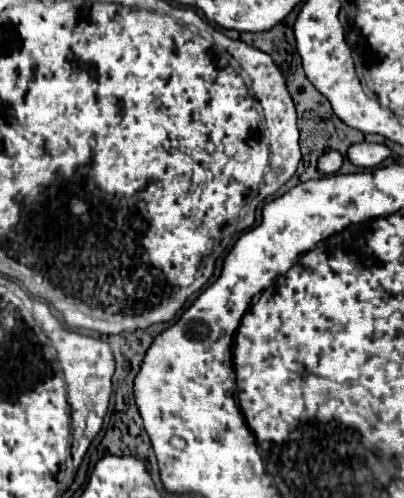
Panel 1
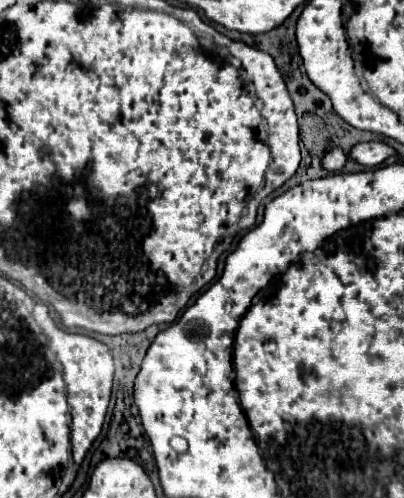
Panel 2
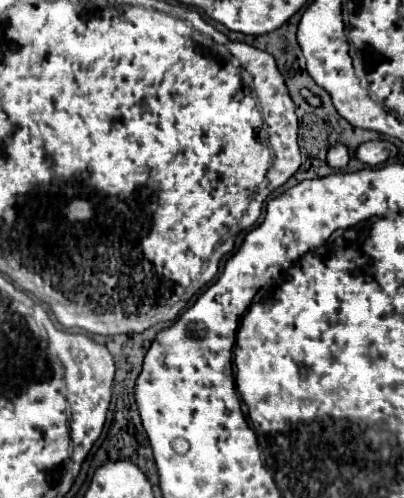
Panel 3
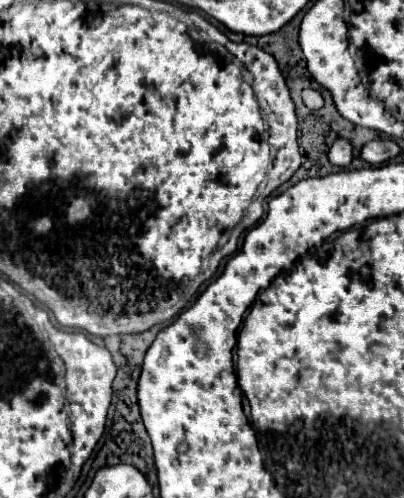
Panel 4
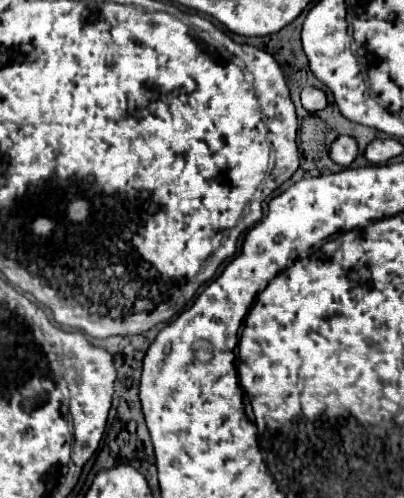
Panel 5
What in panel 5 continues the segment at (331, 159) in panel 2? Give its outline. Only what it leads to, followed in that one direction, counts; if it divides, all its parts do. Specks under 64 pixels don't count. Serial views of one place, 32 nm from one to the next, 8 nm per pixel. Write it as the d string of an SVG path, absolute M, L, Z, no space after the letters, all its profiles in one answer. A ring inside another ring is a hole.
M340 136L338 140L334 140L332 148L330 148L330 158L332 162L340 164L340 166L350 166L352 160L356 158L356 140L350 136Z

